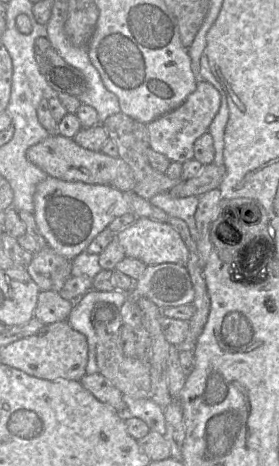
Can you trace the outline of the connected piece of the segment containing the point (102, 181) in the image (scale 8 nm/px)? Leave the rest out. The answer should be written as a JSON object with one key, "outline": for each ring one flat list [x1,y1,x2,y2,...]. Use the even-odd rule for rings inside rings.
{"outline":[[57,132,45,140,32,145,26,151,27,159,48,176,65,181,80,181,86,184,106,185,121,192,133,191,135,181,129,165,119,157,90,151,79,146,73,139]]}

